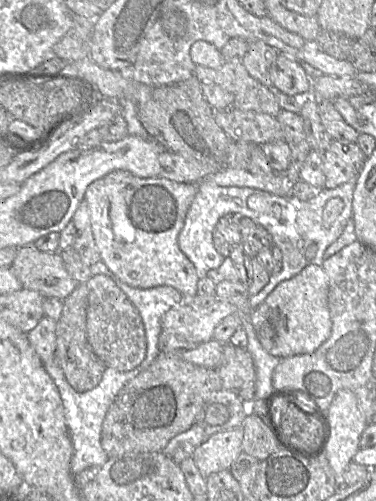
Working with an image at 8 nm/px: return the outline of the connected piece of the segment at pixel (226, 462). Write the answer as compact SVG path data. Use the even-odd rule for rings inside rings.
M240 426L213 434L195 448L191 458L204 478L230 469L242 453L243 435L243 428Z

